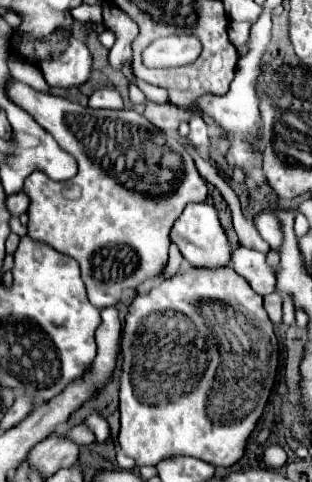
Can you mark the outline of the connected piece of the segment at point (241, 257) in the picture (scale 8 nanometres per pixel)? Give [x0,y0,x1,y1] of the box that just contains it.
[231,247,277,297]

